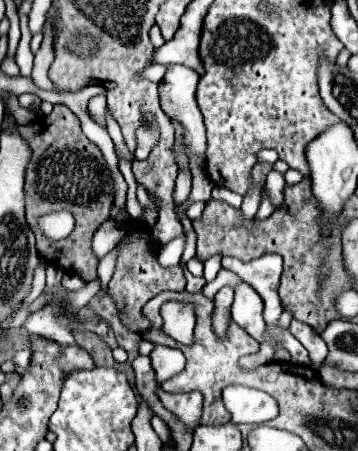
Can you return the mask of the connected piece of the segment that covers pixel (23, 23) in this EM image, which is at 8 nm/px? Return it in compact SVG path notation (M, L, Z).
M20 16L20 28L22 28L22 40L20 40L20 46L16 50L16 64L20 66L22 76L30 76L34 54L30 50L30 38L32 36L28 30L28 16Z

